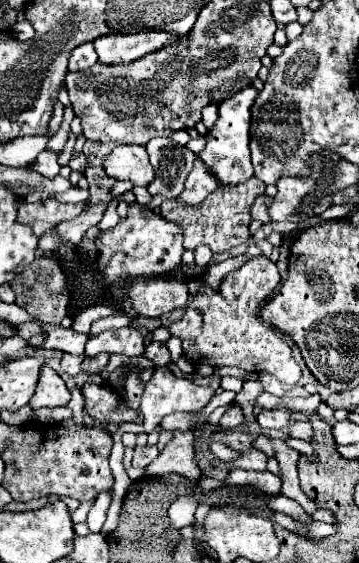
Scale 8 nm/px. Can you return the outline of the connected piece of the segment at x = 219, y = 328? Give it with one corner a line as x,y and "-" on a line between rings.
266,256
250,258
242,268
230,272
220,288
210,288
200,284
198,292
188,300
184,316
170,324
172,336
182,340
184,356
200,366
208,362
210,366
238,366
250,372
274,374
284,384
298,384
302,378
302,368
292,356
290,346
280,338
280,334
260,318
262,302
274,292
280,282
280,274
274,262

